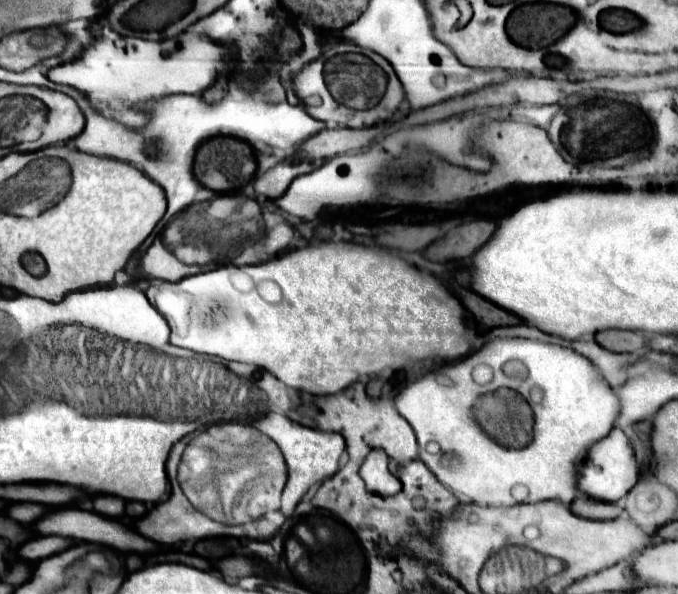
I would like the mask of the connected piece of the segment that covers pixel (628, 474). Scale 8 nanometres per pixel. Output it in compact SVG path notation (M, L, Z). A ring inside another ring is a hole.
M616 427L610 431L608 437L600 439L586 455L584 463L580 463L578 471L578 489L580 493L598 499L598 501L618 501L624 497L632 485L638 481L638 471L636 471L636 459L634 459L634 449L630 447L628 437Z

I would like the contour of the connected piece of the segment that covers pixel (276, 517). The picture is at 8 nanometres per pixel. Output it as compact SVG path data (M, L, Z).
M266 413L262 419L258 419L254 423L254 427L260 429L264 435L268 435L280 447L280 451L286 459L286 465L288 465L288 481L286 481L286 487L282 493L282 507L278 511L268 513L268 519L272 523L278 523L278 527L280 527L294 513L298 501L304 497L304 493L312 485L332 477L338 471L338 461L346 451L346 443L340 433L326 433L326 431L316 431L310 427L304 427L304 425L290 421L286 415L280 415L280 413Z

